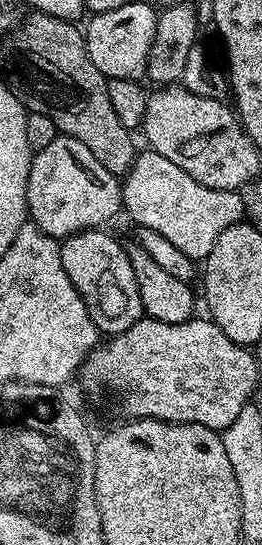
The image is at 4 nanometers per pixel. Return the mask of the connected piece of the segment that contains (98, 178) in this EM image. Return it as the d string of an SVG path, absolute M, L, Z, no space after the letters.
M59 135L52 139L49 147L44 151L33 154L30 158L30 170L28 171L28 191L26 192L26 212L29 220L40 227L48 235L65 239L74 233L82 233L86 229L97 229L109 226L109 221L117 213L123 212L122 187L119 178L114 176L80 139L63 137Z

